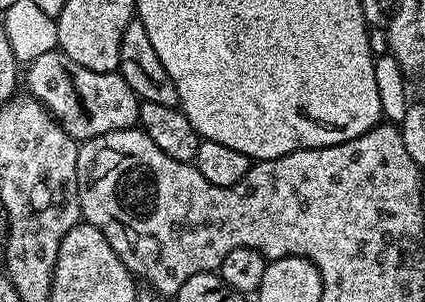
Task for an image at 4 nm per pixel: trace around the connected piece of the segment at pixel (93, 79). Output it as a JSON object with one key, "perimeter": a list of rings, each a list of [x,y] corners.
{"perimeter":[[[53,51],[27,62],[27,92],[40,101],[59,125],[78,143],[106,135],[110,131],[131,129],[139,122],[141,100],[119,72],[99,73],[81,69],[74,59]]]}

